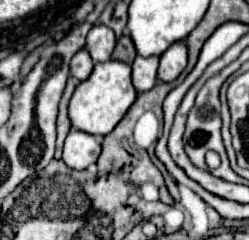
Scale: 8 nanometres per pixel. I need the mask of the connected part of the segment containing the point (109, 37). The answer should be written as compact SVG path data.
M93 25L93 29L87 35L85 49L89 51L89 55L95 63L109 61L113 49L115 49L115 33L105 25Z

